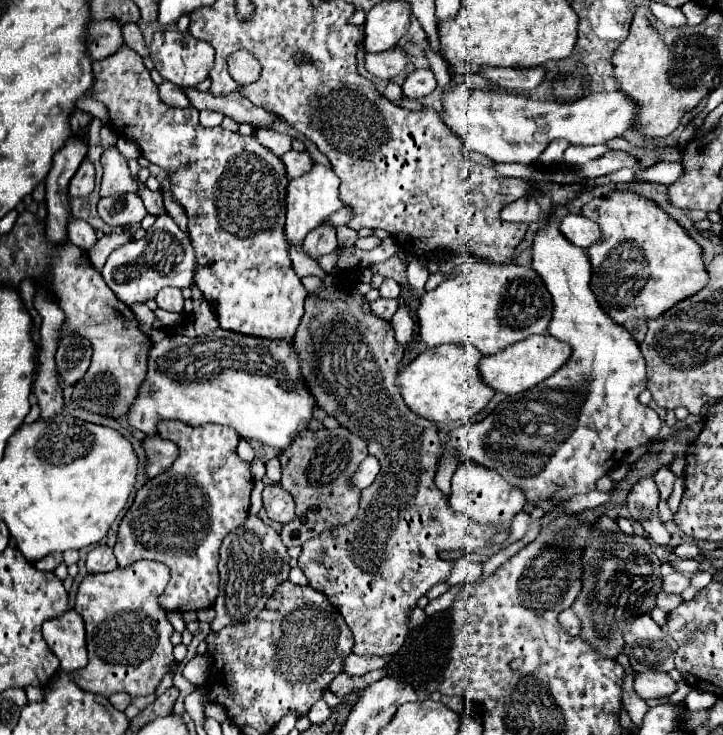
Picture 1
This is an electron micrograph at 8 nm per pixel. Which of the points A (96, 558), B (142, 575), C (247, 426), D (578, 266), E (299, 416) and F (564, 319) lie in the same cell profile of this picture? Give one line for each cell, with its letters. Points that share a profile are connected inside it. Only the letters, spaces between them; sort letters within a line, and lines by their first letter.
A
B
C E
D F

